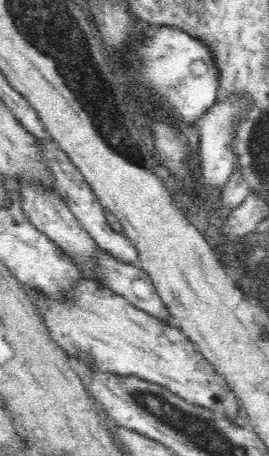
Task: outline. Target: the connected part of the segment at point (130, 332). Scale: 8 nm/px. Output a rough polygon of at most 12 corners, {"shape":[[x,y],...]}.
{"shape":[[83,278],[39,303],[53,339],[231,423],[234,390],[185,334]]}

